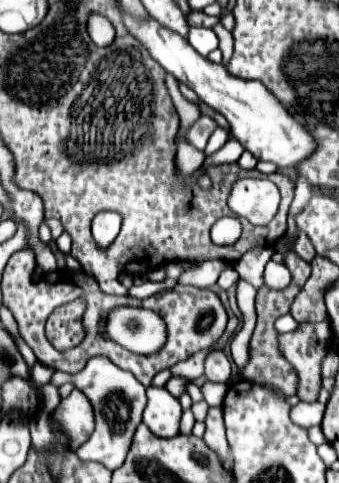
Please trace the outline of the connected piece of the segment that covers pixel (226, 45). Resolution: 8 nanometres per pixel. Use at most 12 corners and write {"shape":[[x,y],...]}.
{"shape":[[219,21],[213,30],[219,38],[222,64],[233,54],[233,36]]}

